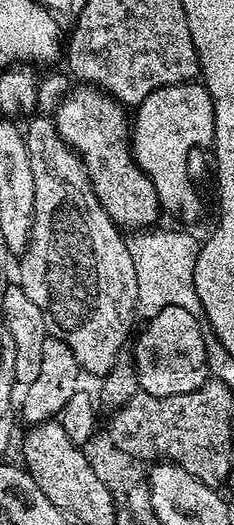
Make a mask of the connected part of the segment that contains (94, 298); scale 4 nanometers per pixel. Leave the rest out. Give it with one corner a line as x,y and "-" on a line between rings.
50,115
37,117
31,125
26,125
25,135
27,138
27,149
29,150
29,167
33,170
33,230
31,231
31,240
27,243
27,251
18,257
19,280
17,280
17,284
18,287
25,290
25,294
29,294
29,298
35,303
37,310
41,310
41,314
45,314
47,335
61,338
61,342
65,342
65,346
69,346
69,350
73,350
73,358
77,358
80,369
84,373
92,372
96,378
102,378
114,366
118,352
128,343
127,335
131,332
131,323
137,320
136,304
138,302
138,292
134,262
127,249
127,240
124,233
119,225
112,222
109,214
105,214
105,210
93,190
91,180
87,177
83,160
61,138
61,134
55,128
54,119

